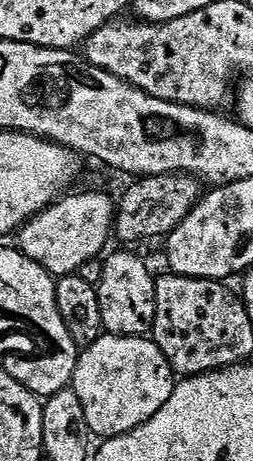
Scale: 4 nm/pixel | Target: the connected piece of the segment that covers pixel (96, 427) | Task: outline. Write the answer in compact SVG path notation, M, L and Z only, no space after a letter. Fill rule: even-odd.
M157 342L139 343L142 343L138 347L139 353L146 355L146 359L139 363L126 355L106 355L106 347L102 343L94 343L87 351L85 349L81 352L72 384L73 398L76 403L78 398L78 403L82 406L80 415L85 430L89 434L91 431L92 434L99 435L99 440L114 439L136 429L145 419L152 418L170 396L171 364L162 354Z

